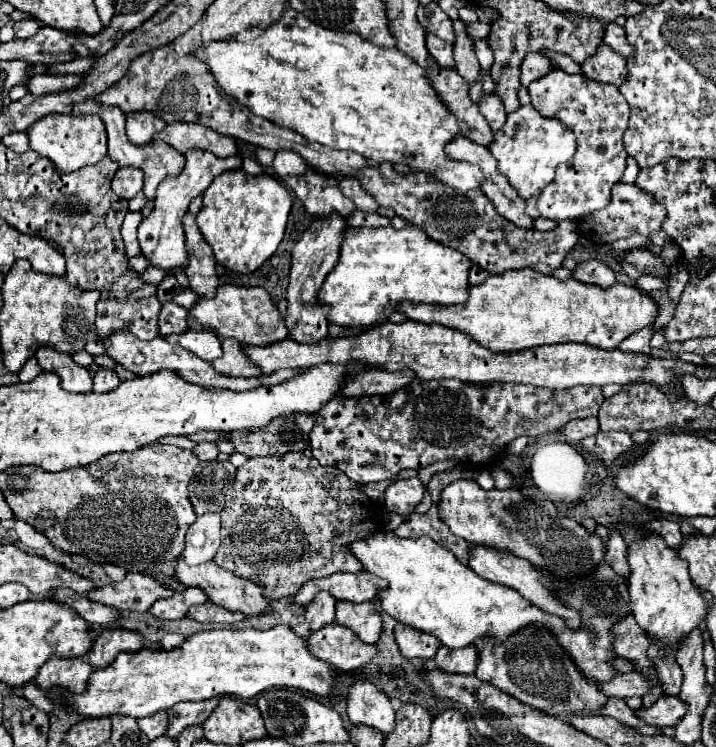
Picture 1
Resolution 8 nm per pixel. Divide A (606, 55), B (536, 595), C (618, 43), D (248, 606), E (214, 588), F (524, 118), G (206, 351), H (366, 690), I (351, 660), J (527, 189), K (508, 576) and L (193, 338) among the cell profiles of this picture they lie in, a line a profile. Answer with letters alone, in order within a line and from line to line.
A
B K
C
D E
F J
G L
H
I

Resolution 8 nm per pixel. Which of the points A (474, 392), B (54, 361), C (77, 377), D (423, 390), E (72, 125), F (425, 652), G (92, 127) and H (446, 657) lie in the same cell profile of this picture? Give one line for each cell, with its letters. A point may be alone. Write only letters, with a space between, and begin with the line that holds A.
A D
B C
E G
F
H

